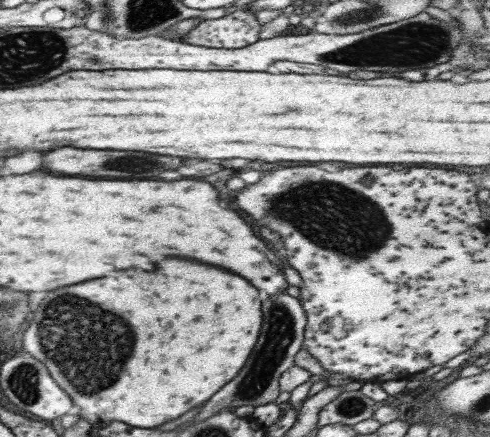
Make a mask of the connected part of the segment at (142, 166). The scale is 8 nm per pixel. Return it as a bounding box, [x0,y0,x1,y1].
[42,148,186,180]

